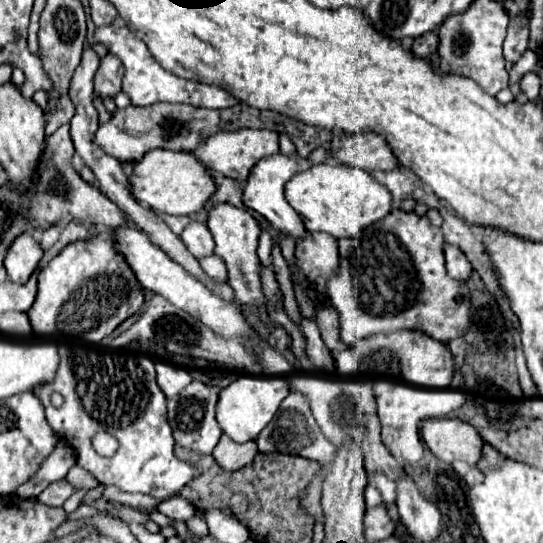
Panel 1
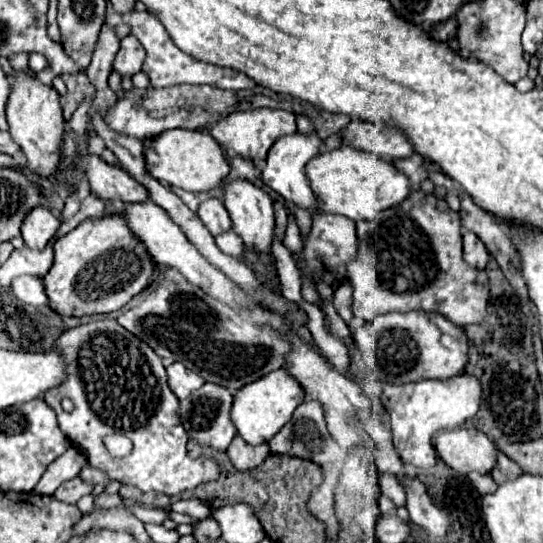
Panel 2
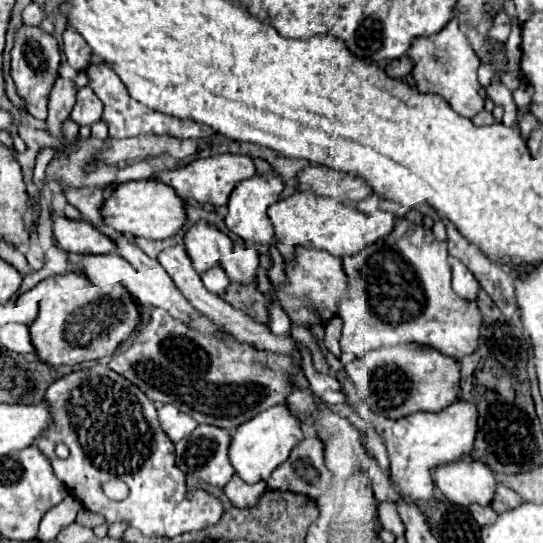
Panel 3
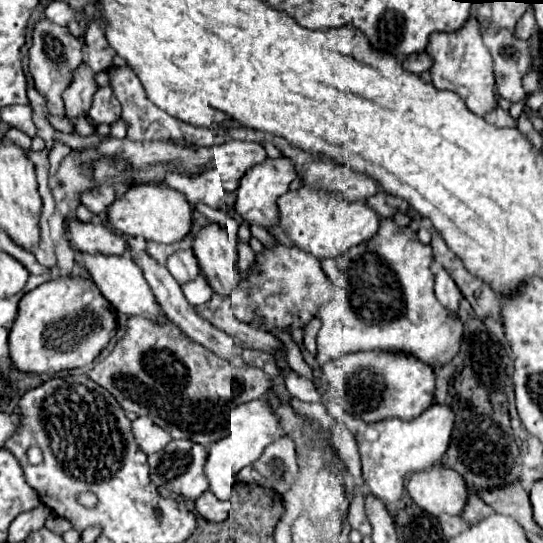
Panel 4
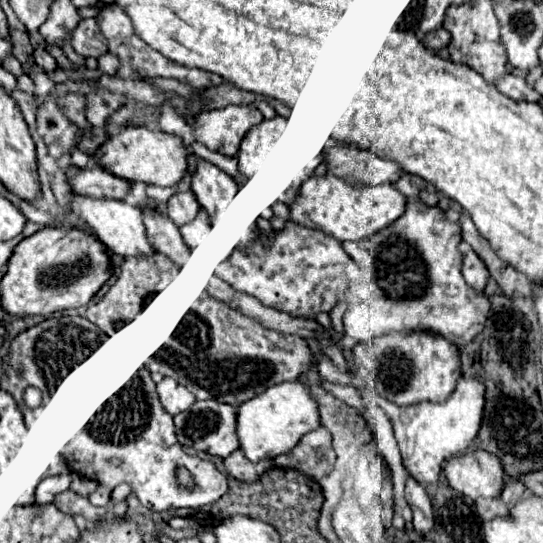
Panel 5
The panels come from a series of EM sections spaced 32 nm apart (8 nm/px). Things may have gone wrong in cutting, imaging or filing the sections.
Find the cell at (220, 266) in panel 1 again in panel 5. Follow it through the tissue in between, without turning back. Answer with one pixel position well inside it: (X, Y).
(197, 232)

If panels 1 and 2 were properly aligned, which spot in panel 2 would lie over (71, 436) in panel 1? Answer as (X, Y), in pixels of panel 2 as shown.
(83, 439)

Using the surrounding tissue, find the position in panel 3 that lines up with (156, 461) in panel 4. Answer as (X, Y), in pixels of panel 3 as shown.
(182, 448)

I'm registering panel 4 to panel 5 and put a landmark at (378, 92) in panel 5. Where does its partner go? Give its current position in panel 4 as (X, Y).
(352, 107)

